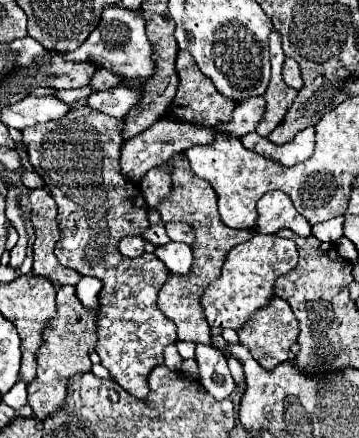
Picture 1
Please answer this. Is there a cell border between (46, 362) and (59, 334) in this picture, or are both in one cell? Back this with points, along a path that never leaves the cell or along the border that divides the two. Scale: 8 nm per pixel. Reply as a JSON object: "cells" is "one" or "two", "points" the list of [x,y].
{"cells":"one","points":[[65,352]]}

